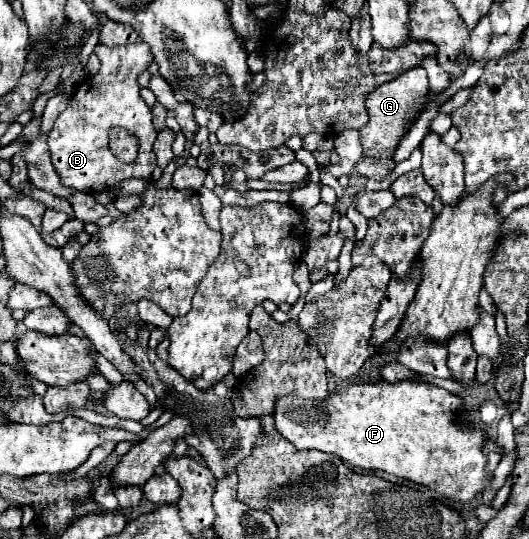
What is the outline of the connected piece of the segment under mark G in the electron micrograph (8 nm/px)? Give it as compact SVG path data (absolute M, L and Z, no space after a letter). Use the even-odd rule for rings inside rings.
M419 65L409 69L407 73L399 75L397 79L379 85L373 93L369 93L369 97L365 101L365 107L369 109L369 121L367 121L367 125L363 125L359 129L361 147L363 147L361 159L355 165L355 171L359 175L365 175L369 179L383 179L385 175L391 173L391 169L395 165L393 163L393 153L395 153L395 147L399 145L401 137L407 131L405 129L407 119L415 117L417 111L421 111L427 93L429 93L427 75L425 75L425 69L419 67Z

